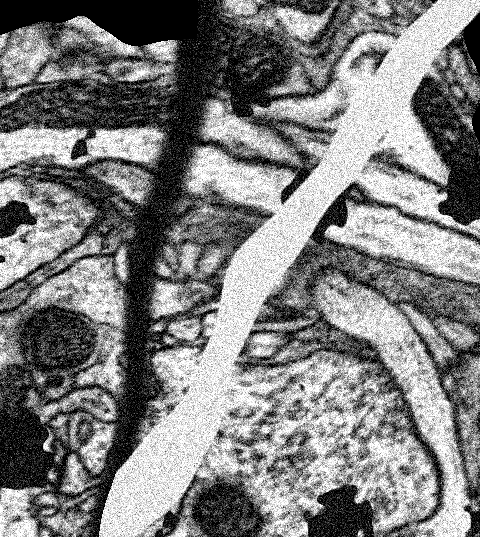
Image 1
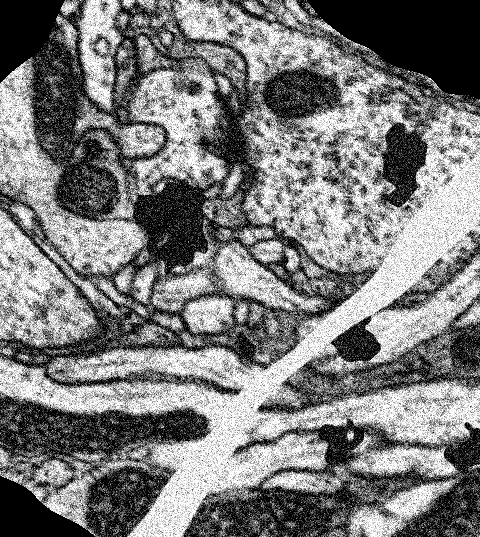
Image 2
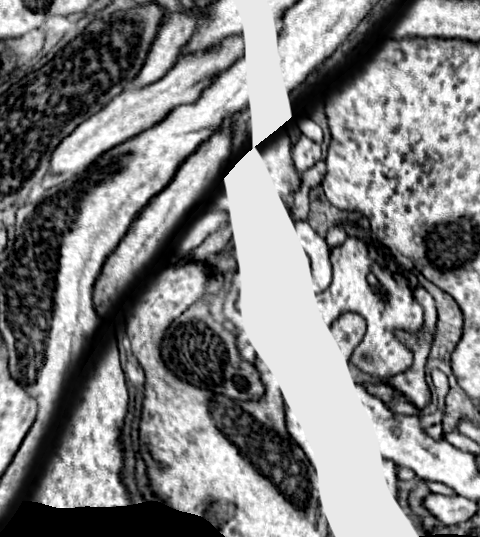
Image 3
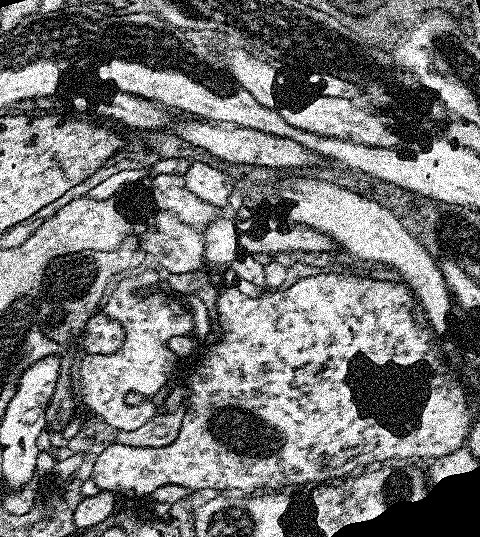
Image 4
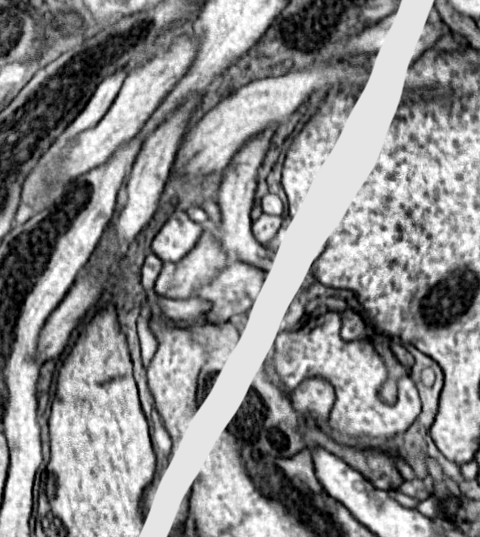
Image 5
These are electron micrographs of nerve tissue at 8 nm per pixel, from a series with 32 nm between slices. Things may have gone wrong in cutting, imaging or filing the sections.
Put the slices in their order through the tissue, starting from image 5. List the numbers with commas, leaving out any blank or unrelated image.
5, 4, 2, 3, 1

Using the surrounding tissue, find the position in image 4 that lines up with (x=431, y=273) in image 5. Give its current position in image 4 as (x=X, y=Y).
(x=268, y=409)

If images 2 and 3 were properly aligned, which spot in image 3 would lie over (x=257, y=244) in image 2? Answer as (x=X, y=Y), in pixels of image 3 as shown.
(x=308, y=168)

